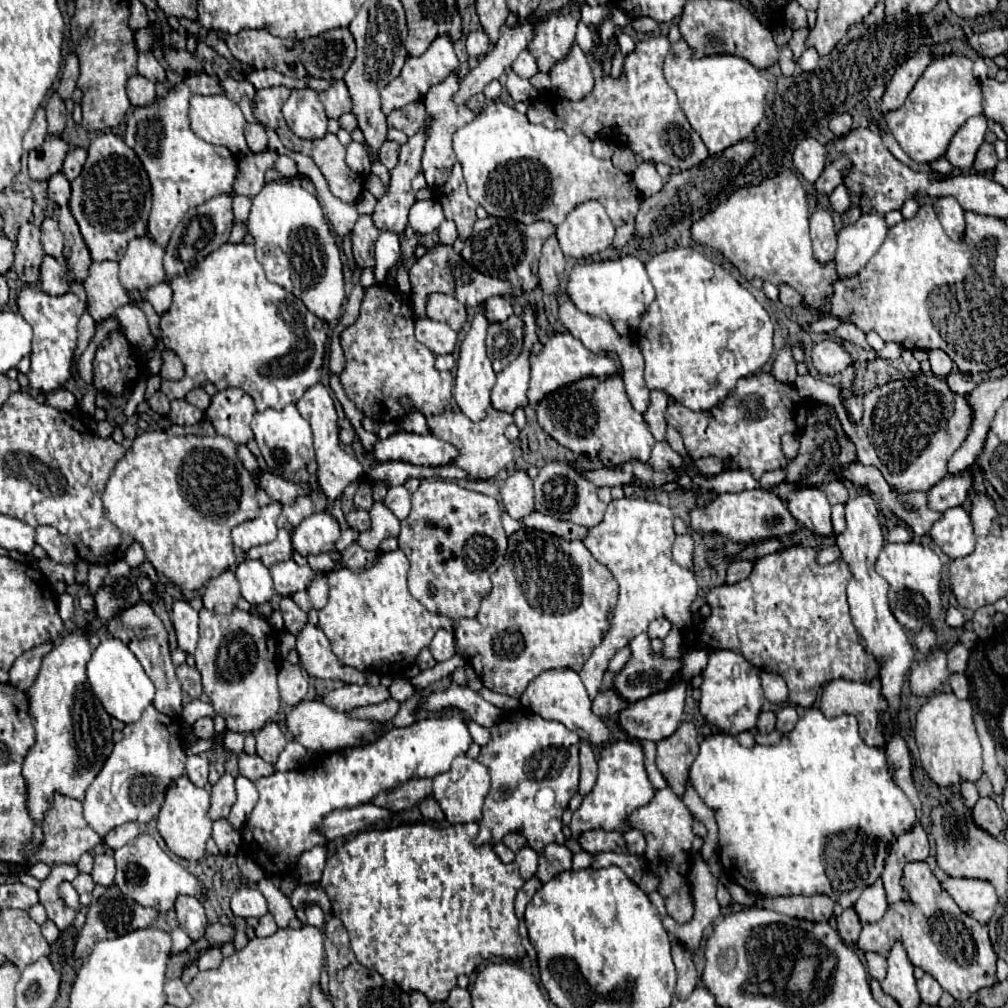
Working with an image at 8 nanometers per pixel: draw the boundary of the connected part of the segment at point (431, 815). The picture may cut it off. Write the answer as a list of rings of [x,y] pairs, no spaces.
[[[433,798],[423,800],[423,802],[419,804],[419,810],[421,810],[423,818],[427,818],[427,820],[431,820],[431,822],[441,822],[441,820],[445,818],[443,812],[441,812],[441,808],[439,808],[439,804],[437,804]]]

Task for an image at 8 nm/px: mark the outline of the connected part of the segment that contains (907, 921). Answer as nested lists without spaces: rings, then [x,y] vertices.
[[[907,862],[903,866],[901,884],[907,892],[907,900],[889,904],[879,922],[865,924],[857,942],[859,948],[863,952],[887,956],[895,940],[901,942],[911,964],[933,974],[941,988],[959,1002],[965,1002],[971,994],[995,984],[997,956],[991,948],[987,926],[961,912],[955,900],[941,888],[929,864]]]

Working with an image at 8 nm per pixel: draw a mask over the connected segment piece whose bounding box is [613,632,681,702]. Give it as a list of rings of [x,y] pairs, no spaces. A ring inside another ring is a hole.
[[[643,632],[639,636],[635,636],[629,642],[631,648],[631,658],[627,660],[627,664],[623,666],[623,670],[619,674],[615,674],[613,678],[613,690],[625,700],[625,702],[637,702],[643,700],[651,694],[663,692],[669,686],[673,686],[675,682],[681,680],[681,658],[665,658],[665,656],[655,656],[651,650],[651,640],[649,636]]]

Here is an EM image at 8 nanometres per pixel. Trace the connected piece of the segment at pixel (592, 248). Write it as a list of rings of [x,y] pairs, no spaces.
[[[595,200],[575,206],[557,226],[557,240],[563,254],[577,260],[607,250],[613,244],[613,236],[615,228],[609,216]]]

